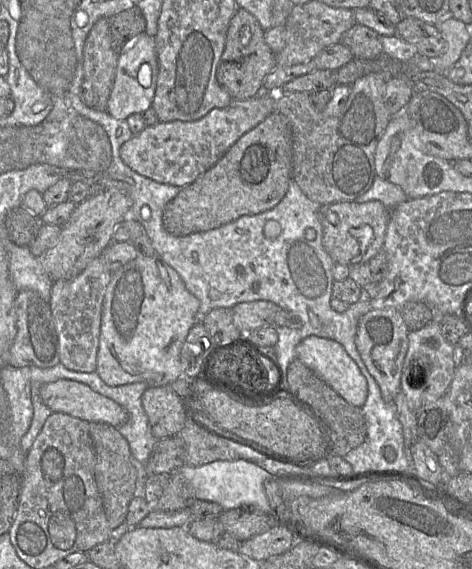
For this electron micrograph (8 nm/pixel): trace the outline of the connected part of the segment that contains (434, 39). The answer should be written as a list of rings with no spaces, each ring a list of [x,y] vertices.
[[[403,17],[396,25],[396,35],[416,47],[417,57],[434,58],[446,50],[446,41],[438,26],[420,19]]]

